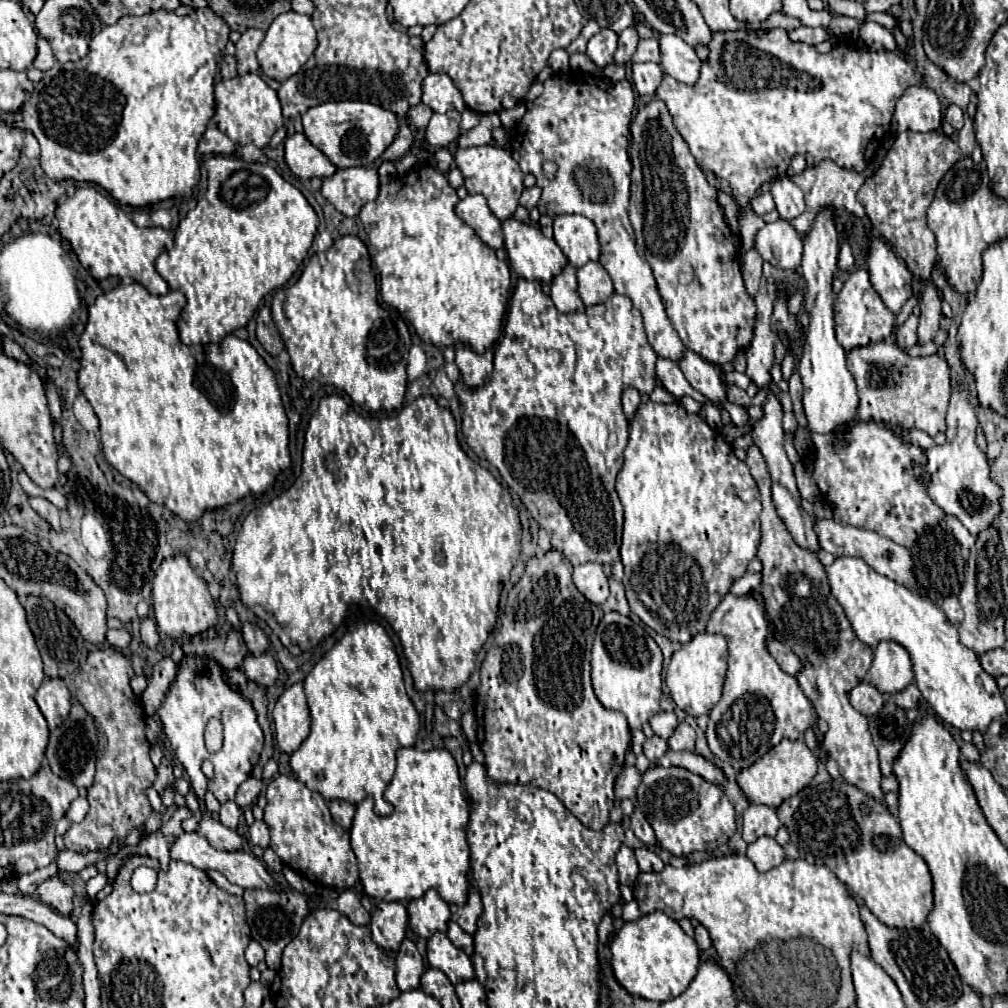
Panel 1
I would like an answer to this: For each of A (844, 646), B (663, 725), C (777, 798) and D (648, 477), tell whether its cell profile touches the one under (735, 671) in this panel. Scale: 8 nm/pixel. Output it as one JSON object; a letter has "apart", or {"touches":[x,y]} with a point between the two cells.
{"A":{"touches":[806,696]},"B":"apart","C":{"touches":[768,751]},"D":{"touches":[714,610]}}

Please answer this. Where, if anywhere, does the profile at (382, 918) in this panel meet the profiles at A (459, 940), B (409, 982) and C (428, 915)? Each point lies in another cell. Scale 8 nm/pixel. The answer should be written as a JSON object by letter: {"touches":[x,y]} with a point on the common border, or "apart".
{"A":"apart","B":{"touches":[400,944]},"C":{"touches":[407,917]}}

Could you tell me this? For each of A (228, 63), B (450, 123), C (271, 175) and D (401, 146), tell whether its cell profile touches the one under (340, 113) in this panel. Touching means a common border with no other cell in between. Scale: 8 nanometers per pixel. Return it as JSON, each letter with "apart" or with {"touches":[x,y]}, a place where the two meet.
{"A":"apart","B":"apart","C":"apart","D":{"touches":[392,141]}}

